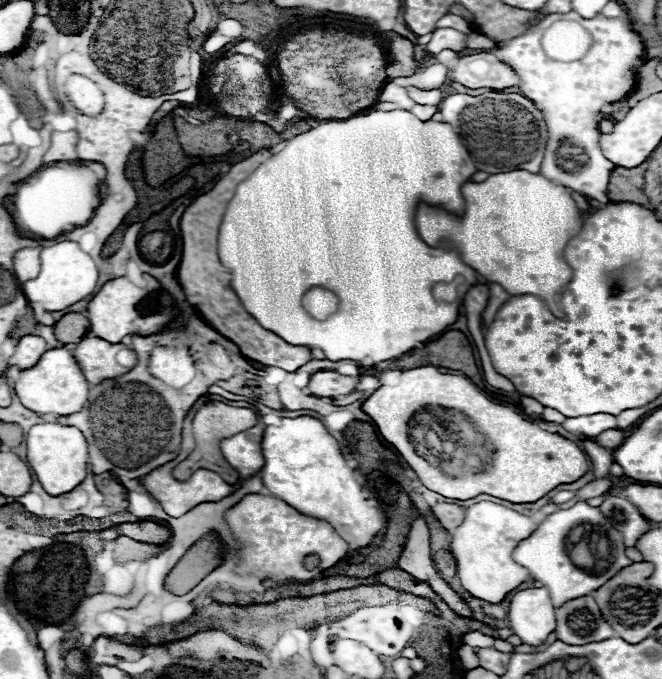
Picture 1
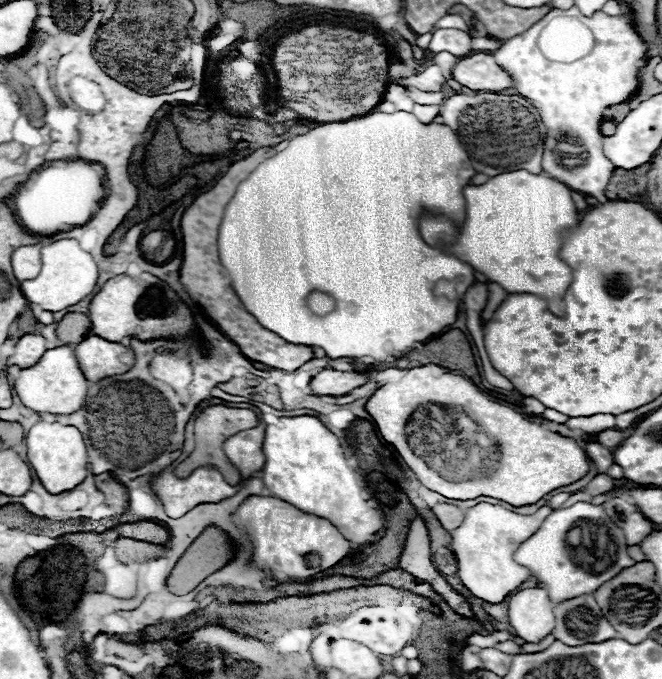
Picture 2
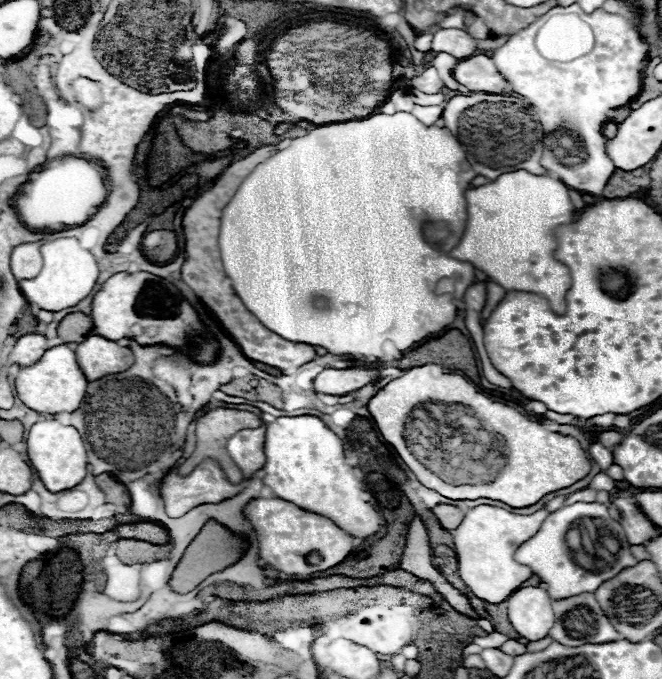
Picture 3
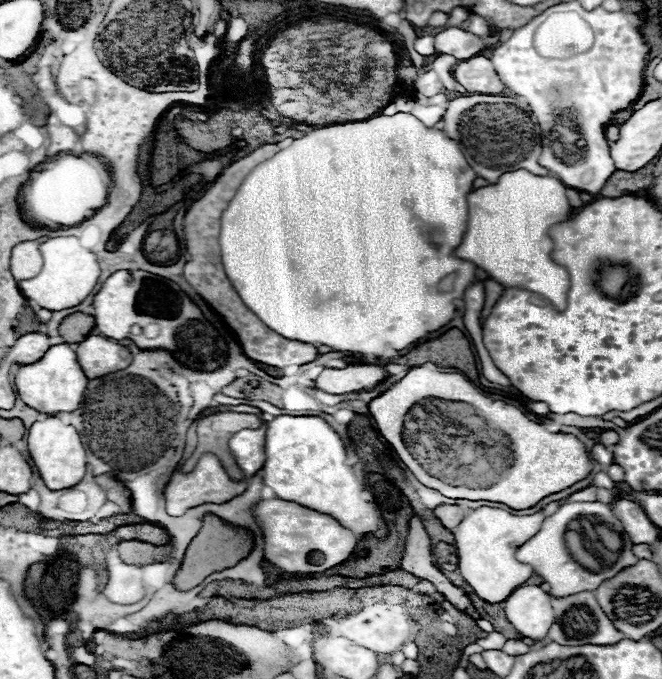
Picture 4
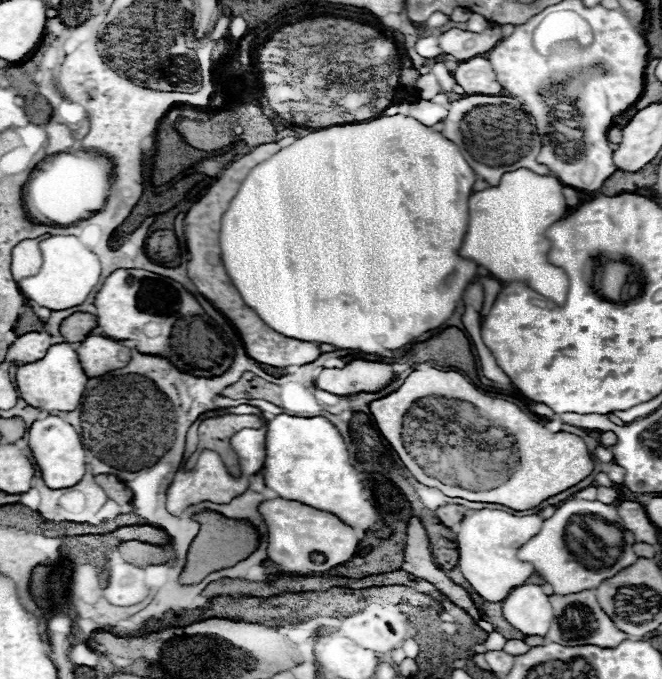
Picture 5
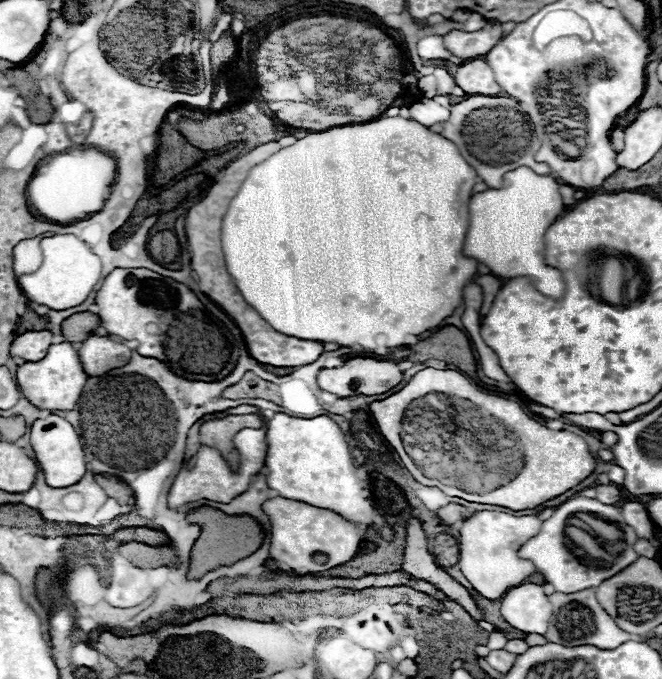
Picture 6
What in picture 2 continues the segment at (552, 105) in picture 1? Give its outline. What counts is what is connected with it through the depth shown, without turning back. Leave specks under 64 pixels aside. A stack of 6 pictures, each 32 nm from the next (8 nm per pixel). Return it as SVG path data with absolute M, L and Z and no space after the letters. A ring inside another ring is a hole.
M576 8L566 10L566 14L558 14L562 10L554 10L554 12L556 14L552 16L546 14L540 22L530 26L526 32L506 40L492 54L498 60L498 64L502 64L514 76L516 80L514 88L518 90L520 96L530 100L534 108L538 108L542 122L546 124L548 148L542 160L544 174L552 180L566 184L576 192L596 198L598 202L606 202L608 198L604 196L604 190L610 180L610 172L614 170L614 164L602 152L600 122L606 106L626 102L638 90L638 70L646 64L646 44L634 30L632 20L628 16L606 16L604 12L596 12L592 18L586 18ZM574 16L592 32L594 36L592 50L574 62L554 62L544 58L544 54L538 48L540 30L552 18L574 18ZM556 136L570 138L572 144L582 146L586 158L584 160L580 158L578 166L572 168L562 166L554 154L554 148L558 144Z

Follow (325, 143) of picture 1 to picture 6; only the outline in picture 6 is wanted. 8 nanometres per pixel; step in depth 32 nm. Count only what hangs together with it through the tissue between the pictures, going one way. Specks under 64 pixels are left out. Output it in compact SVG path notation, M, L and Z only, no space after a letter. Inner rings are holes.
M380 116L362 124L344 124L322 132L310 132L308 136L296 140L292 146L282 148L268 160L256 164L248 172L238 194L230 200L230 206L222 218L220 238L226 270L246 304L256 308L256 312L280 334L300 340L334 342L342 348L358 344L366 352L374 352L378 346L406 346L408 336L420 336L426 330L438 328L444 318L454 314L456 306L462 302L462 288L476 274L478 262L474 258L462 256L462 244L468 232L468 202L476 182L478 174L458 152L458 146L416 120L406 120L402 116Z

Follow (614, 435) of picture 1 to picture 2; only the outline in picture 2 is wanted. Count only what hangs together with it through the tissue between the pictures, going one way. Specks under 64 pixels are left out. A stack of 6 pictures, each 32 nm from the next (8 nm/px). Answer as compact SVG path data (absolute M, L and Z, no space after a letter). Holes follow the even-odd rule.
M604 430L604 432L600 432L596 436L596 442L606 446L606 448L610 448L610 450L616 448L618 444L622 444L622 440L624 440L624 432L622 430Z

